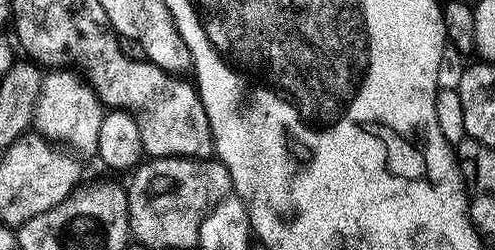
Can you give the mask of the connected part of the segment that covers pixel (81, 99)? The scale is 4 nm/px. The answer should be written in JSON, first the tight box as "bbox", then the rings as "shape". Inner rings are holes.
{"bbox":[33,70,104,153],"shape":[[[50,70],[42,79],[42,93],[34,111],[33,127],[46,139],[69,146],[75,153],[97,153],[104,105],[97,92],[74,70]]]}

